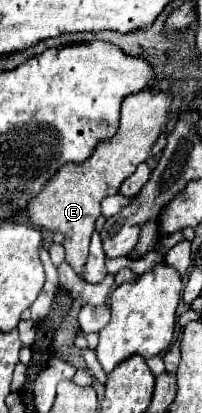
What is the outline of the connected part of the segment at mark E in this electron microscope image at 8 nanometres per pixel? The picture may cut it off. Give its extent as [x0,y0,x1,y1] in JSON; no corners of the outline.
[24,87,172,275]

